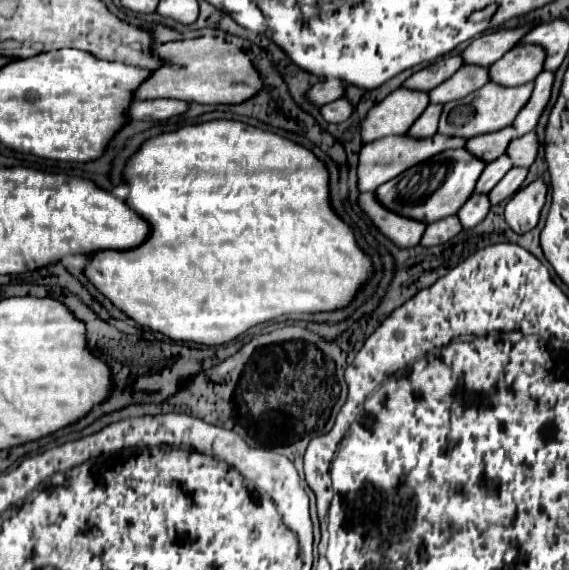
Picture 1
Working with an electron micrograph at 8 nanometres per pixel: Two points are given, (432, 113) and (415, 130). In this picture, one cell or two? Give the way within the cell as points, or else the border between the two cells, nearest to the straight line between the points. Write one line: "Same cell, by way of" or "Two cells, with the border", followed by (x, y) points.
Same cell, by way of (425, 123)

